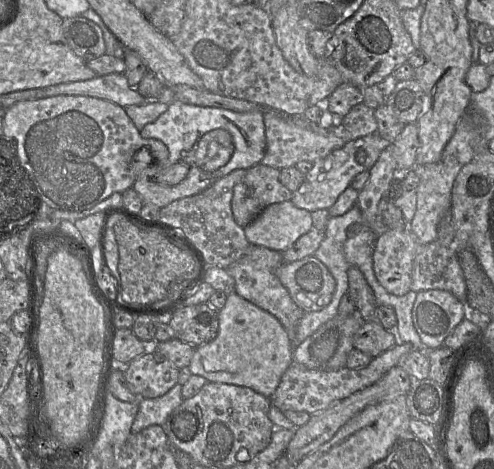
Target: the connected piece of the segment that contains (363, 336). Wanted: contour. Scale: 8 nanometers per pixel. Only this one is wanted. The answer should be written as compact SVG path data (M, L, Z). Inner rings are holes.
M376 319L365 321L353 337L354 349L376 357L396 345L394 334Z

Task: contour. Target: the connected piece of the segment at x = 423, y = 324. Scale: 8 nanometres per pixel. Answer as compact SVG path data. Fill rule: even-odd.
M440 289L417 292L412 308L412 320L427 348L441 347L464 318L465 304L452 293Z

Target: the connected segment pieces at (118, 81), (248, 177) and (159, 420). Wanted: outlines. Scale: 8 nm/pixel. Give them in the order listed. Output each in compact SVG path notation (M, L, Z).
M124 73L97 75L90 80L47 86L46 92L48 94L44 94L45 96L43 97L27 100L37 100L59 95L81 95L109 100L121 107L140 105L145 101L151 101L145 100L135 88L130 87Z
M259 163L247 169L244 177L235 185L231 210L240 227L246 227L269 205L291 200L292 192L279 181L279 173L279 169Z
M176 384L161 397L138 400L138 412L131 426L131 434L151 426L163 426L170 414L182 404L182 385Z

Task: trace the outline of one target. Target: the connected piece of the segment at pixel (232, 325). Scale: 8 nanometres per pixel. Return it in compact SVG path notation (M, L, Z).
M236 293L227 295L224 307L217 314L218 334L212 341L195 348L188 366L191 374L202 376L208 382L248 387L270 398L277 389L283 374L293 362L293 345L286 329L272 314Z

